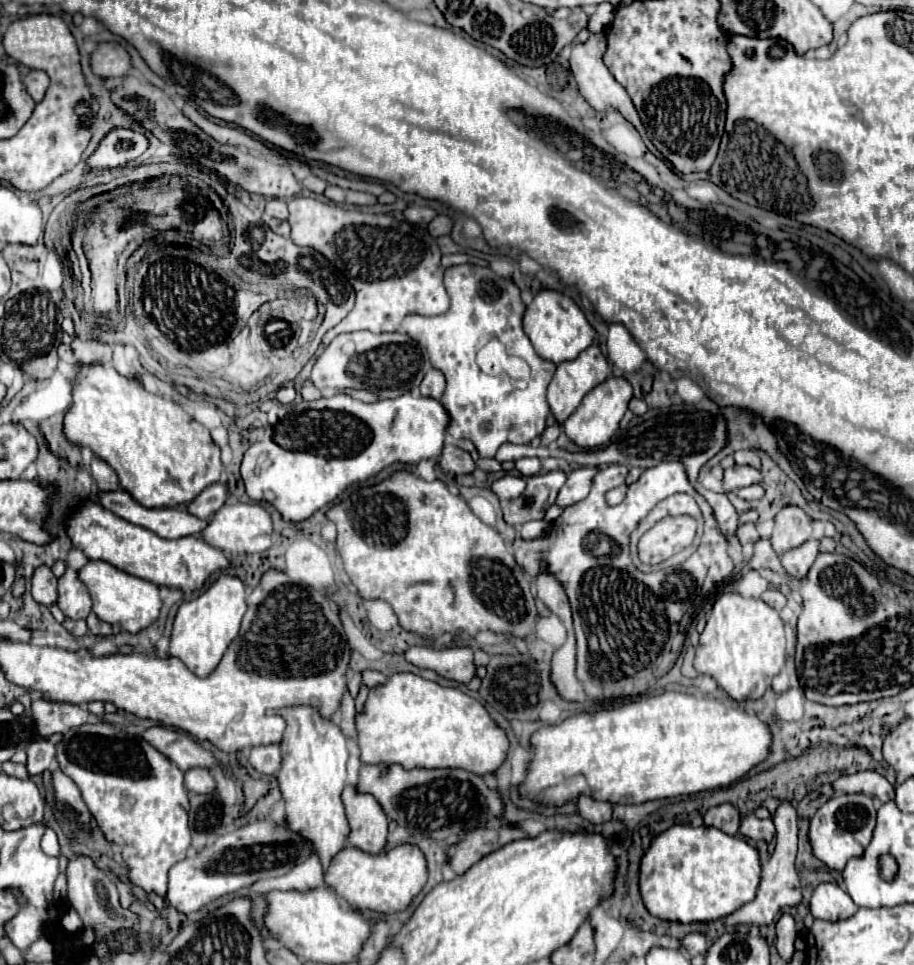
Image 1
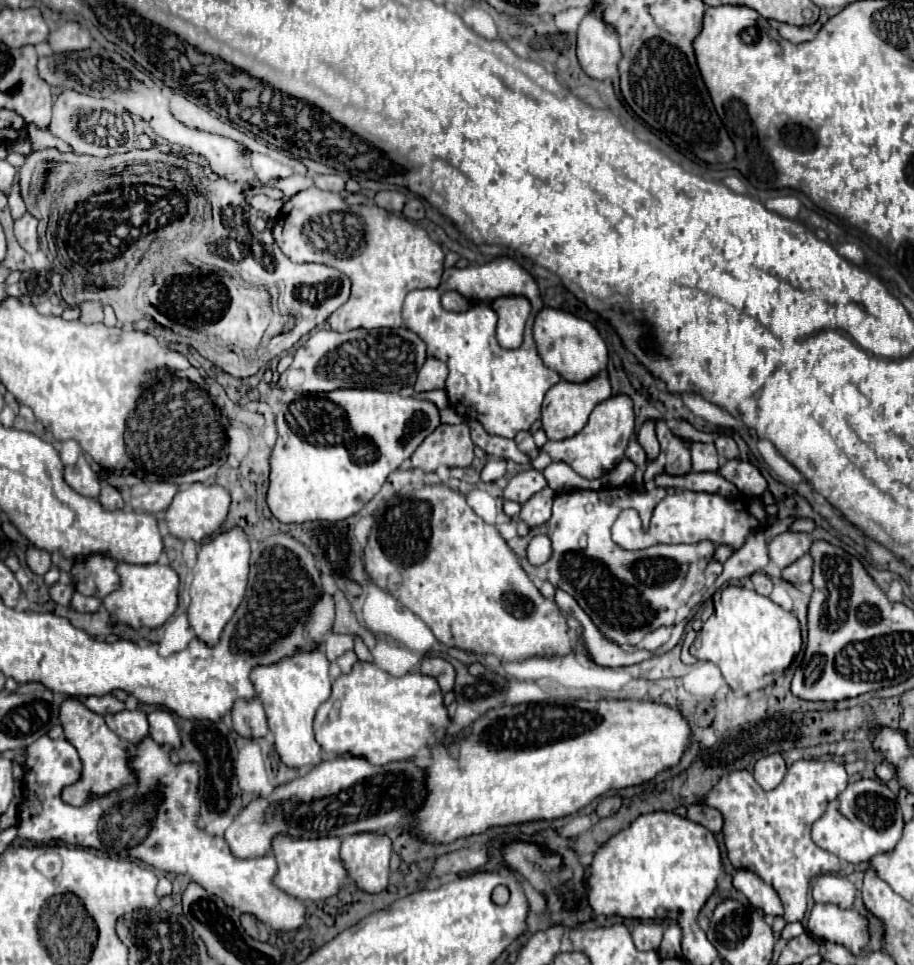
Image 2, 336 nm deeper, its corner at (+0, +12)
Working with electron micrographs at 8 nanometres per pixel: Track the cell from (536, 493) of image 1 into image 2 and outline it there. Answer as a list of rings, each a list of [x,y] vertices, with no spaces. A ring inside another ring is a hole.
[[[525,470],[517,476],[513,476],[503,492],[503,498],[525,504],[533,494],[537,494],[539,490],[543,490],[547,486],[545,476],[539,470]]]

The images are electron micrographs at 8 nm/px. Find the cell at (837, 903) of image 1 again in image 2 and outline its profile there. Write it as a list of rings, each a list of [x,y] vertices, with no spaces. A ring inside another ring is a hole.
[[[823,874],[813,884],[815,902],[831,902],[841,908],[851,908],[855,900],[855,886],[845,876]]]

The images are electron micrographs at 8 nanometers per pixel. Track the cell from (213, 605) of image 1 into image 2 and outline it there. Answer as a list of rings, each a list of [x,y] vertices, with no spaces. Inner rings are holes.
[[[239,526],[215,534],[213,538],[205,540],[199,550],[197,564],[191,570],[193,576],[189,586],[191,604],[187,614],[189,614],[189,624],[195,630],[197,638],[209,646],[215,646],[219,642],[225,624],[231,620],[231,616],[235,614],[237,606],[245,596],[247,576],[249,576],[249,554],[251,550],[249,550],[247,534]]]

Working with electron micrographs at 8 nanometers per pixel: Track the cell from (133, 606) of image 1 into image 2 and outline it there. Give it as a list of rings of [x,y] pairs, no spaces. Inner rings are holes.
[[[121,562],[117,566],[117,572],[121,576],[121,588],[103,598],[103,606],[107,608],[107,612],[135,630],[161,628],[177,610],[177,594],[179,594],[177,572],[171,566],[161,566],[161,564],[139,566],[127,562]]]

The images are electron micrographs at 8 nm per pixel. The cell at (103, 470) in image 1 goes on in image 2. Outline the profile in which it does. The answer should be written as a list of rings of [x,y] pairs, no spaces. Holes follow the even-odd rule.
[[[101,486],[101,492],[99,492],[97,500],[105,506],[105,510],[121,510],[121,508],[125,508],[125,502],[123,502],[121,494],[113,486]]]

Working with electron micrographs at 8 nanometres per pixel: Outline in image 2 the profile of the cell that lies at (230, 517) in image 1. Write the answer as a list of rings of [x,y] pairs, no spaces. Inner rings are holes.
[[[197,482],[197,484],[187,486],[175,494],[173,502],[165,510],[165,524],[169,528],[169,534],[179,540],[203,542],[207,536],[217,532],[219,526],[225,522],[225,516],[229,512],[229,504],[231,504],[229,492],[217,484],[207,486],[207,484]]]

